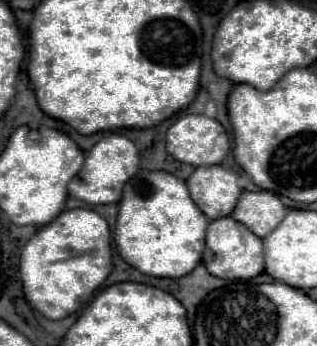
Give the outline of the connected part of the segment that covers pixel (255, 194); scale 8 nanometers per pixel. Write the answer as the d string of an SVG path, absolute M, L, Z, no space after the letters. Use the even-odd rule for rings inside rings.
M244 191L232 217L254 235L266 237L282 221L286 211L282 201L270 191Z

